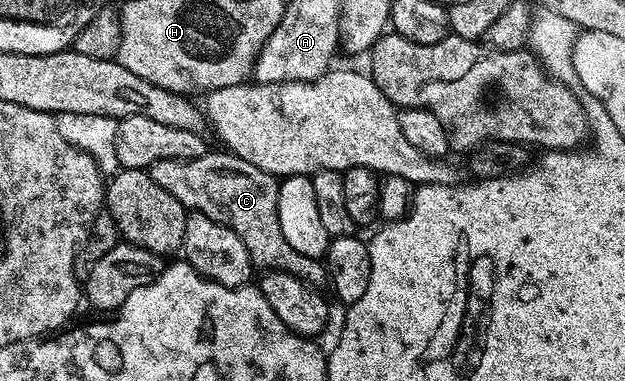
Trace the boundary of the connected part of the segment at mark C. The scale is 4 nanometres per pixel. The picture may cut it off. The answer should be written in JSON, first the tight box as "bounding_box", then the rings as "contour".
{"bounding_box":[149,152,325,287],"contour":[[[208,152],[188,162],[157,160],[150,166],[149,173],[157,185],[165,188],[165,192],[188,211],[209,216],[237,232],[241,244],[245,244],[245,252],[249,252],[252,267],[260,271],[284,270],[302,282],[322,287],[325,282],[324,263],[318,258],[301,256],[301,252],[295,251],[281,232],[281,220],[277,216],[280,179],[257,168],[257,164],[249,164],[249,160],[241,160],[230,152],[222,153]]]}

